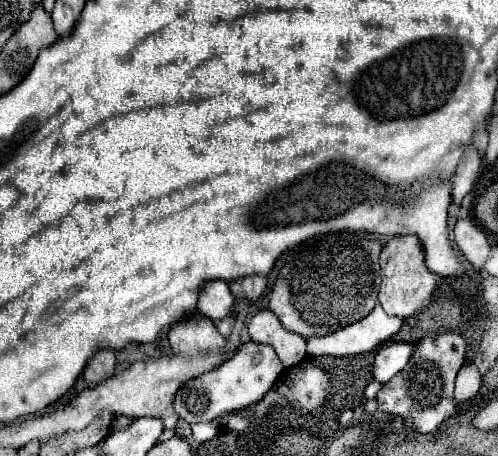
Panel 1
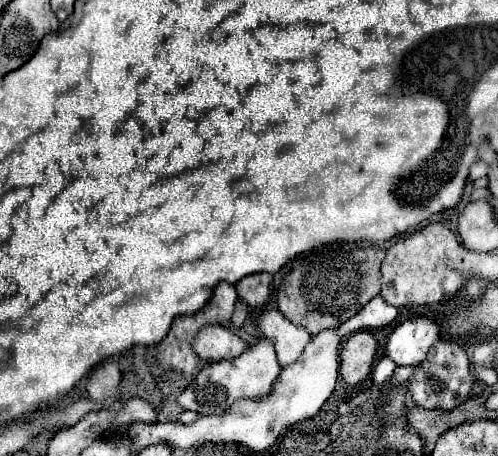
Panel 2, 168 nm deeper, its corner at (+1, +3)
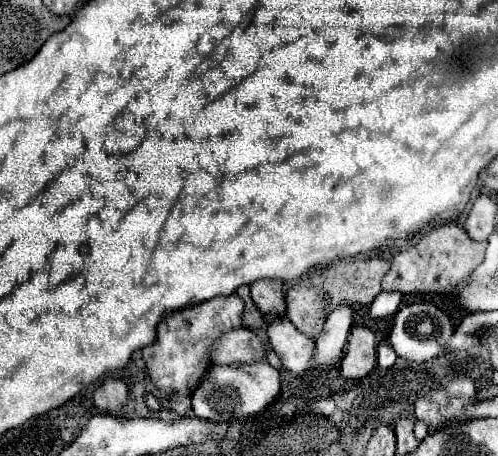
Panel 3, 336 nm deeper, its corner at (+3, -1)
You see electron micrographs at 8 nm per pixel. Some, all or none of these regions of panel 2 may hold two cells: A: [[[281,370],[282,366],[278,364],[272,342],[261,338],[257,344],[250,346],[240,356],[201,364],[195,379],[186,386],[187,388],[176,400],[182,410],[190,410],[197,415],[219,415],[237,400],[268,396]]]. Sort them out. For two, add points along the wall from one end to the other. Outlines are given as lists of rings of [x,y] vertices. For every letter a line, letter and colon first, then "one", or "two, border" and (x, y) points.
A: one

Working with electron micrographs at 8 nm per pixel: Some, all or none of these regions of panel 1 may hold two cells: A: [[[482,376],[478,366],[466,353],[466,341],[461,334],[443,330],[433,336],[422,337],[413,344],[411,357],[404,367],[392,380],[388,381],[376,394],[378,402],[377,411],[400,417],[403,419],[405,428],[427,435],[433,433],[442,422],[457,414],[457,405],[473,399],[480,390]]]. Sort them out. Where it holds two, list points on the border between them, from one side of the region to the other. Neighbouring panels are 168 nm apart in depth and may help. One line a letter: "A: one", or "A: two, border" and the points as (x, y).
A: two, border (469, 360), (459, 369), (454, 379), (453, 400), (457, 404)

